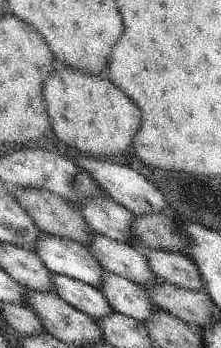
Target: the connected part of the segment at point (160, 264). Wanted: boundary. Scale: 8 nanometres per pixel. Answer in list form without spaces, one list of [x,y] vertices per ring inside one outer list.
[[[152,249],[145,250],[145,254],[160,280],[195,292],[203,291],[196,264],[187,255]]]

